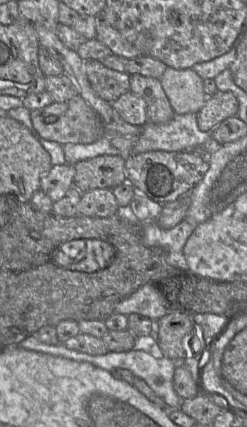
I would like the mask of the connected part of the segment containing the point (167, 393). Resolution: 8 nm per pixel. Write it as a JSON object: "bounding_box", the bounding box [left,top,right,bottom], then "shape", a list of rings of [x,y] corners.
{"bounding_box":[17,335,185,408],"shape":[[[30,335],[17,346],[26,350],[60,356],[75,361],[89,362],[107,371],[113,371],[115,369],[129,370],[135,377],[144,380],[153,392],[163,399],[167,408],[180,408],[180,405],[185,400],[177,395],[173,387],[173,377],[177,364],[173,360],[159,355],[156,351],[148,352],[147,349],[142,347],[140,344],[134,349],[126,352],[109,351],[104,355],[89,355],[80,351],[68,349],[62,343],[56,345],[45,344],[41,342],[36,335]]]}

